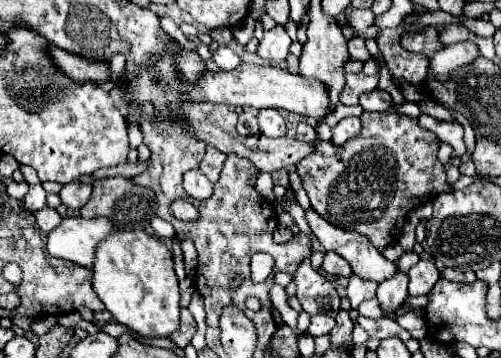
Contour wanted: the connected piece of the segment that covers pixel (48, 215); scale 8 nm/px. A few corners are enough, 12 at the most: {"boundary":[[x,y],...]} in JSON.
{"boundary":[[56,209],[36,211],[36,221],[44,233],[56,229],[62,221]]}

